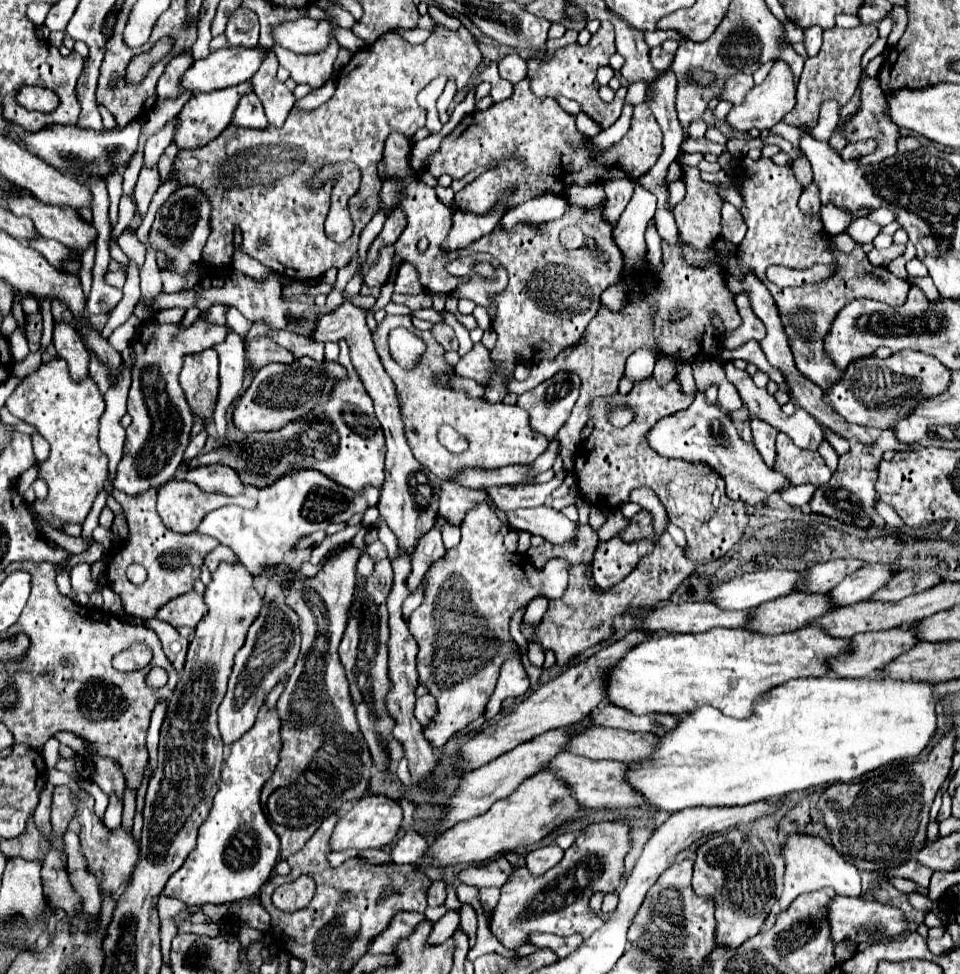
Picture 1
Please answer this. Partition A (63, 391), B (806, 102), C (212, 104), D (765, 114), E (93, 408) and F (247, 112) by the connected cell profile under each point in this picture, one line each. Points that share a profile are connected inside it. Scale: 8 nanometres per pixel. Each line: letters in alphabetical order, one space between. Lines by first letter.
A E
B
C
D
F

